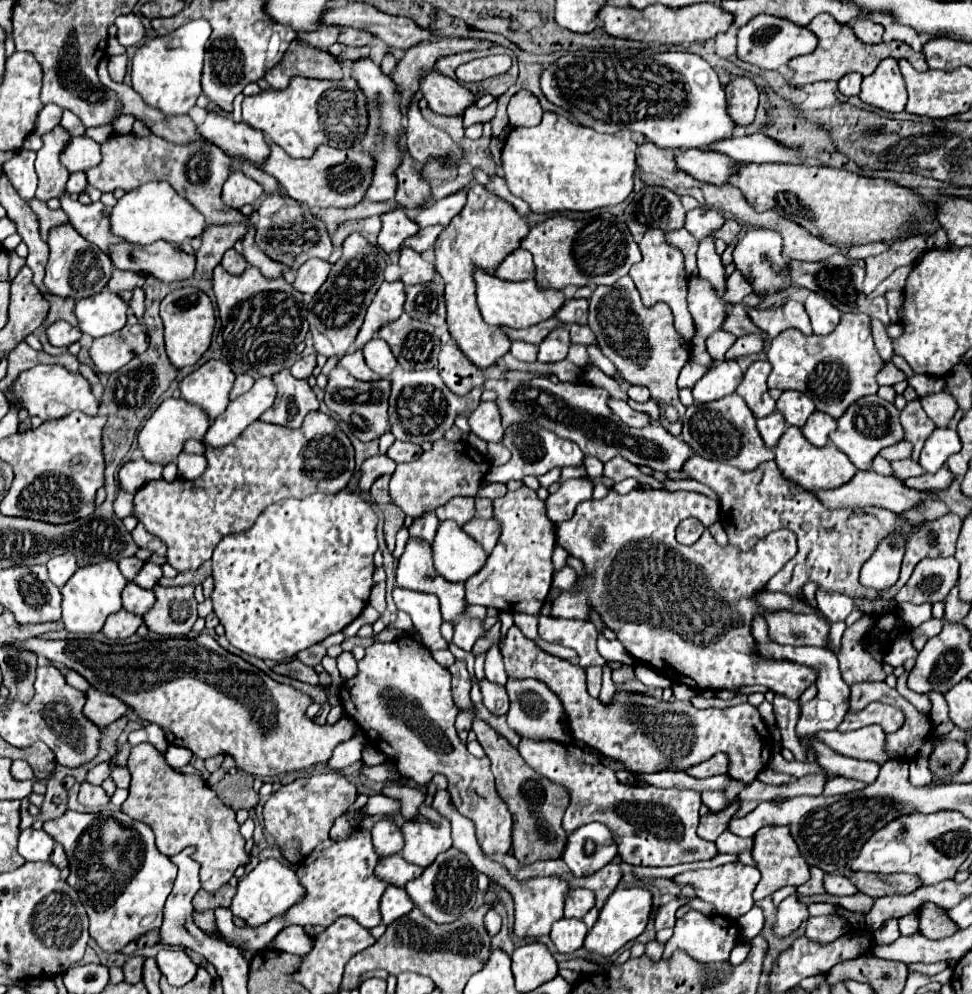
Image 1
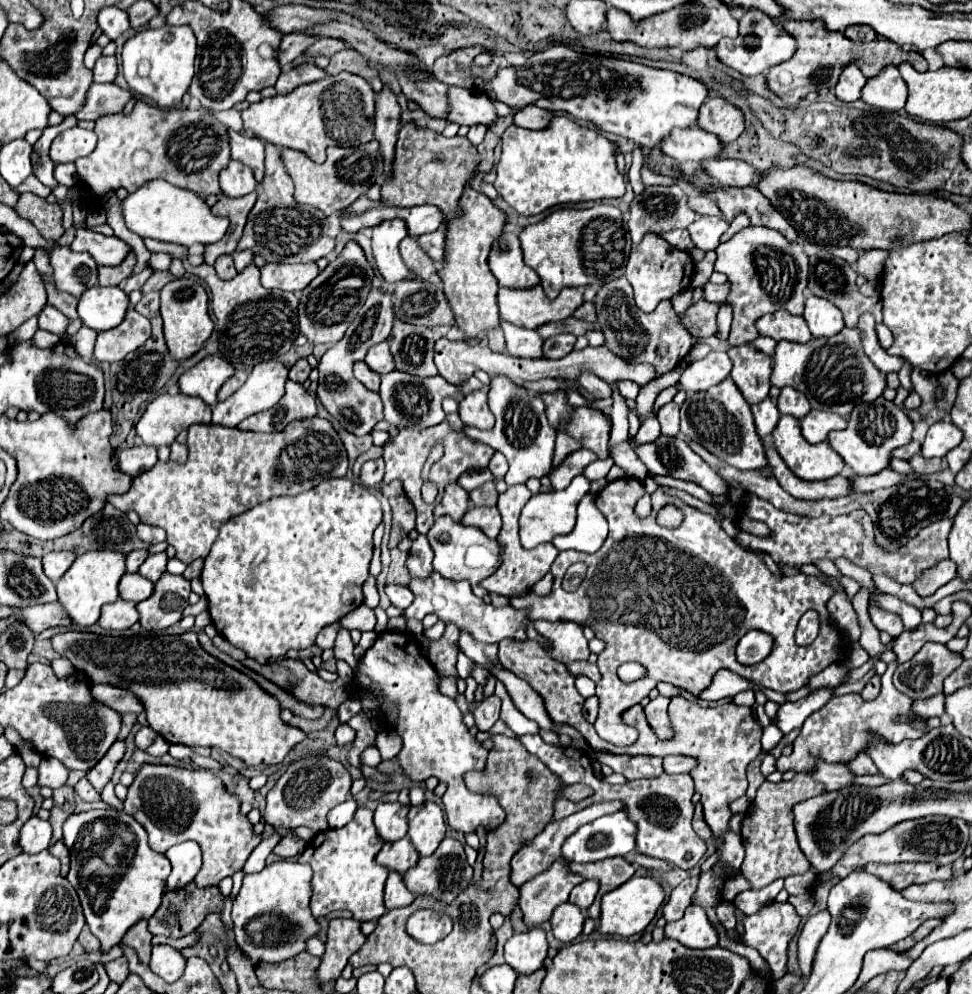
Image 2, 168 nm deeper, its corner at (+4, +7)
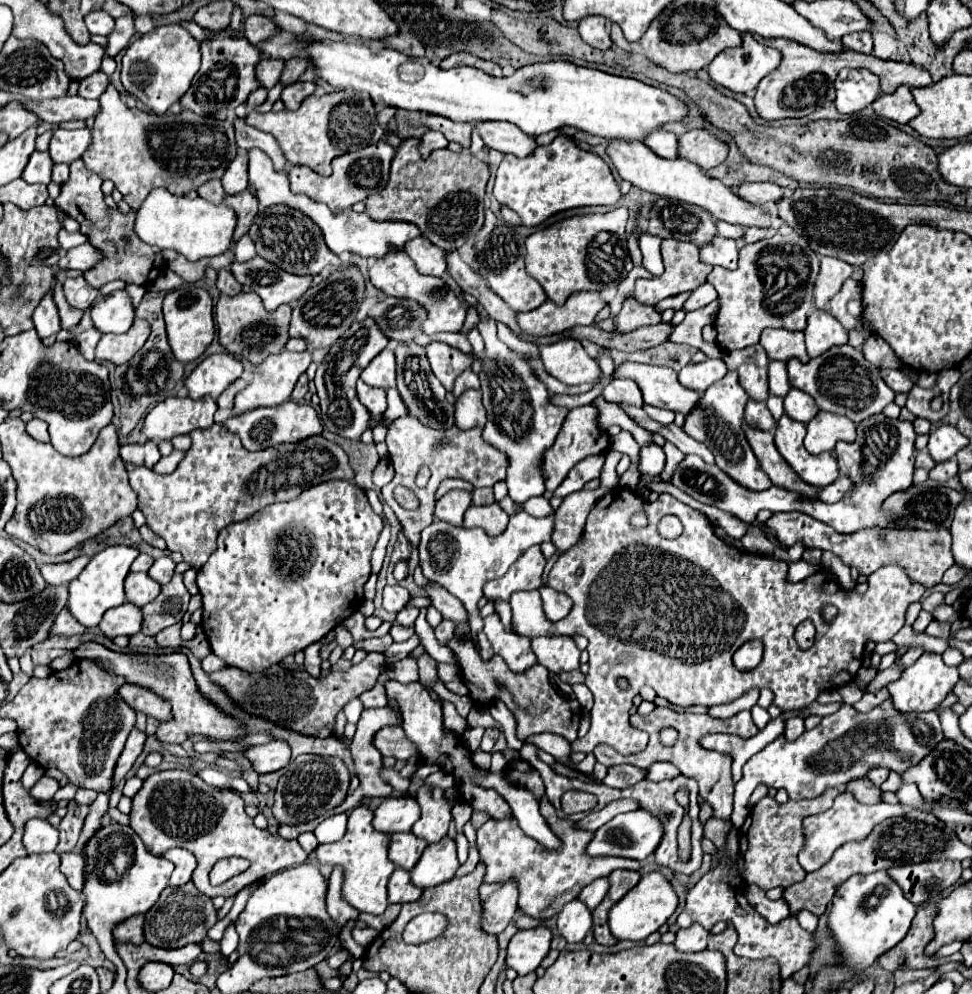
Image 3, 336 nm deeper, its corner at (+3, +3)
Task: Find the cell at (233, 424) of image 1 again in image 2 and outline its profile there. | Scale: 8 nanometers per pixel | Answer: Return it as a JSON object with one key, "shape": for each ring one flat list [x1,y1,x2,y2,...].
{"shape":[[264,361,264,363,258,363,258,365,252,369,252,373,248,375,246,383,244,383,234,395,230,395,226,401,222,401,222,403,218,403,218,405,214,407,214,417,212,417,212,421,222,423,222,425,226,425,226,427,236,427,236,425,238,425,240,421,244,421,246,417,270,409,270,407,276,405,276,403,282,399,282,395,284,395,284,383,286,383,286,379,288,379,288,371,290,371,290,367,286,367,286,365,280,363,280,361]]}

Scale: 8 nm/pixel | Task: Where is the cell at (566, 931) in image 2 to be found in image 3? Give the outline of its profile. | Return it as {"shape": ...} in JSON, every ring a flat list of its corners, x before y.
{"shape":[[579,899,569,901,559,917,557,917,557,929,559,935,567,941,567,943,579,943,585,939,587,931,591,929,593,921,591,921,591,911,587,909,585,903,581,903]]}

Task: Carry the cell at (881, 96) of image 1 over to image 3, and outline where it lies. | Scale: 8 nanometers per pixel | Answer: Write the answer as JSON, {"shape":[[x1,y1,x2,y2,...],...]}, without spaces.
{"shape":[[899,85,891,95,879,95,871,107,877,115,897,123,909,123,919,113,919,107,907,85]]}

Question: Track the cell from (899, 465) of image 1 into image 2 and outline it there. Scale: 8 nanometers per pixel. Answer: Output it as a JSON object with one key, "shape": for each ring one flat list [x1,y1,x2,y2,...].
{"shape":[[914,455,910,459,910,465,914,467,914,471,918,475,928,475,928,473,936,473,936,471,942,471,942,459,926,459,922,455]]}

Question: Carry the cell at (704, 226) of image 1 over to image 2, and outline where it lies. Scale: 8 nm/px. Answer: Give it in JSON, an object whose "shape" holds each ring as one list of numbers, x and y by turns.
{"shape":[[708,215,698,217,688,227,694,245,702,251,716,249,720,245,720,237,726,233,726,229,728,229,728,223,722,217,708,217]]}

